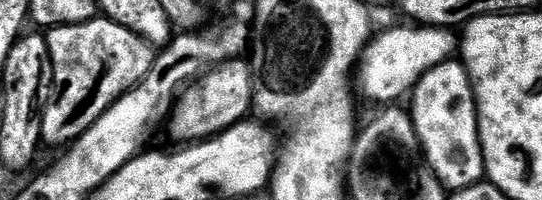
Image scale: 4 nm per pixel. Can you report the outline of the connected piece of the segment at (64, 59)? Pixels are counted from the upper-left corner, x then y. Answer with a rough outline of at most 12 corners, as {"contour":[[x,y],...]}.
{"contour":[[105,16],[44,37],[42,142],[65,147],[156,59]]}

